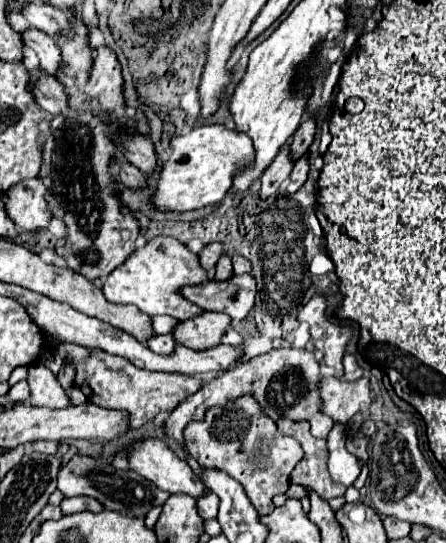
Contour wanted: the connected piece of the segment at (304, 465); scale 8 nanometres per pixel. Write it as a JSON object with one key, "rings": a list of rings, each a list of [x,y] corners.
{"rings":[[[282,419],[278,423],[278,429],[280,429],[280,433],[294,437],[304,449],[304,457],[294,467],[290,481],[296,485],[304,485],[304,487],[312,489],[324,501],[330,501],[334,497],[342,497],[346,487],[340,483],[334,483],[328,469],[326,469],[326,461],[328,461],[326,439],[316,439],[310,433],[308,421]]]}

